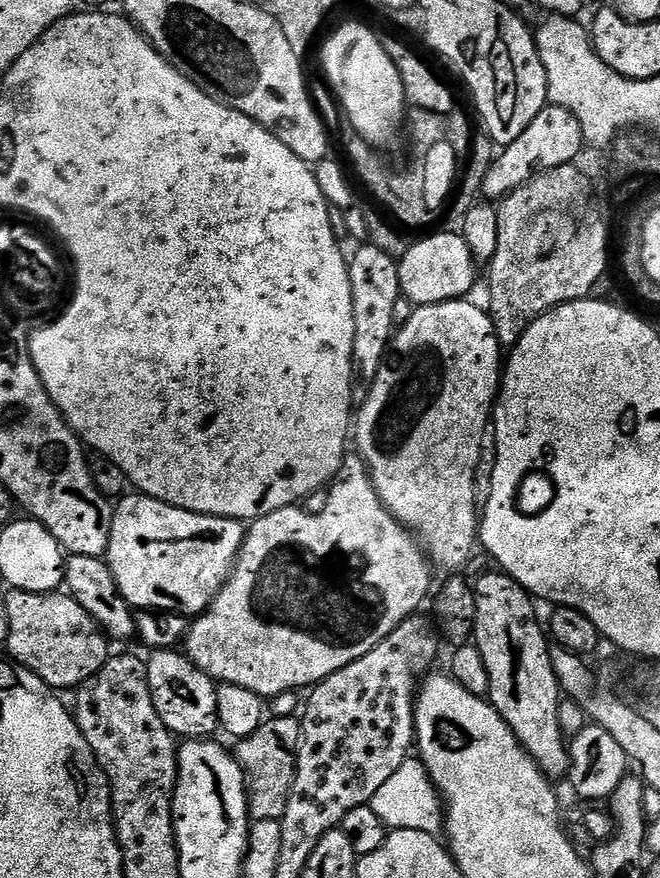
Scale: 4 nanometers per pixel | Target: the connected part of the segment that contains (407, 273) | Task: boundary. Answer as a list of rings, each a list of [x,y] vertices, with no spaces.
[[[436,232],[425,240],[420,240],[409,247],[407,254],[399,260],[400,265],[400,294],[412,305],[441,304],[447,300],[459,300],[469,295],[468,291],[476,284],[476,267],[478,261],[472,255],[470,246],[466,246],[463,235],[452,232]]]

